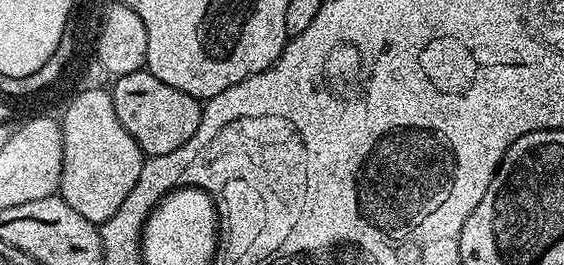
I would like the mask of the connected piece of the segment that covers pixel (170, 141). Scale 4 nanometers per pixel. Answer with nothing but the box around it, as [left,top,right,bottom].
[112,70,202,157]

